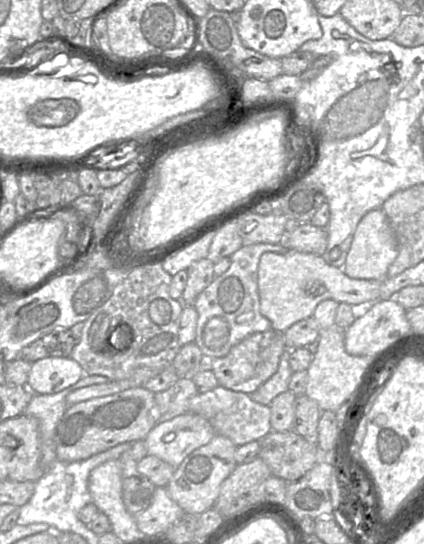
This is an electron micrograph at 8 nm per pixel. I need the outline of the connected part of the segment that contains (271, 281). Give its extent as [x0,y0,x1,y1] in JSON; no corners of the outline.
[258,250,380,333]

